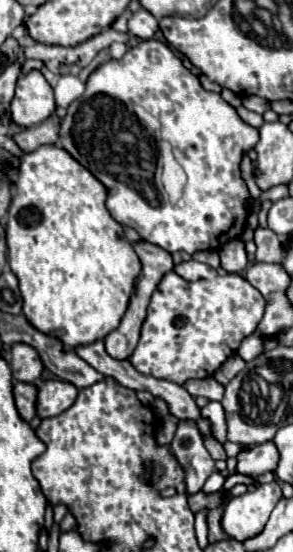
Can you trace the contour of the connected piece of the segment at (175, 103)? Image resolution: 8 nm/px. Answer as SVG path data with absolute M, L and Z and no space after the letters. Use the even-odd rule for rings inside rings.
M147 39L141 41L137 47L129 49L123 55L123 59L99 65L89 75L85 83L85 93L69 105L67 115L61 121L59 139L61 139L61 147L105 185L107 189L105 205L111 217L121 225L133 227L141 235L141 239L155 243L169 253L185 251L193 255L195 251L219 249L229 239L241 235L249 215L247 209L249 191L239 175L239 161L243 153L247 153L251 147L257 145L259 131L247 125L245 121L241 121L237 111L229 103L225 103L219 93L205 91L199 79L189 69L183 67L181 59L165 43ZM129 105L141 105L153 117L159 119L163 137L173 145L173 155L189 177L183 199L179 199L179 203L175 205L171 205L165 191L161 191L155 185L157 171L151 171L153 169L151 165L143 165L143 169L139 169L141 165L129 165L127 161L127 153L123 147L123 121L127 121Z

